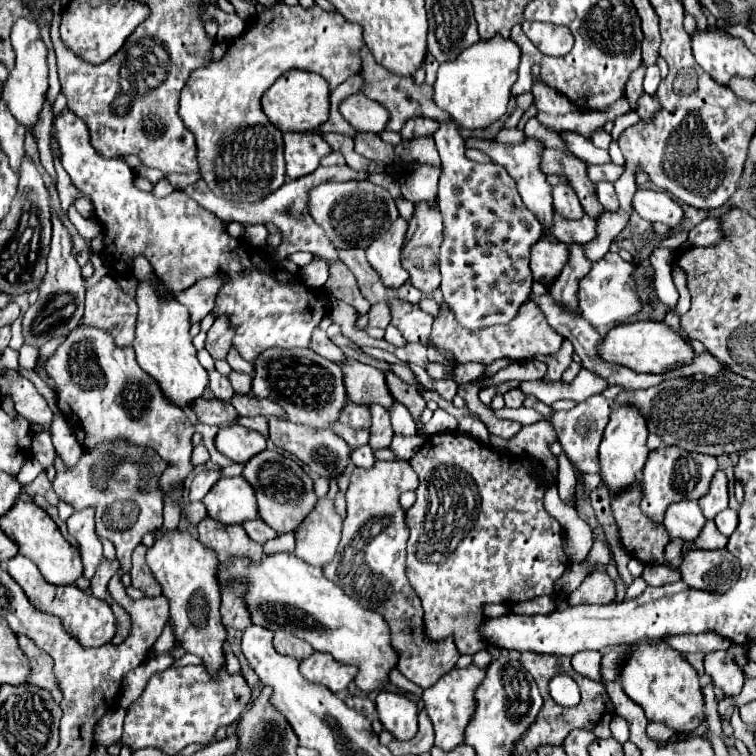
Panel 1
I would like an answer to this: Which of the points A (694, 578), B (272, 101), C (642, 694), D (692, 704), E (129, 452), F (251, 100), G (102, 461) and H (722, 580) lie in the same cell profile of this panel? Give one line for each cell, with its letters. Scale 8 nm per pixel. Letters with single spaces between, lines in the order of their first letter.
A H
B
C D
E G
F

